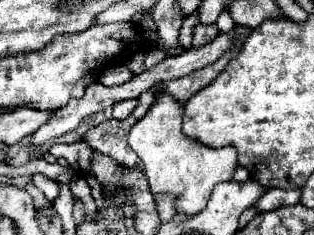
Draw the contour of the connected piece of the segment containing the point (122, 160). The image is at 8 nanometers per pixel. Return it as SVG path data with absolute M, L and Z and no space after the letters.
M152 90L144 92L144 96L138 98L138 106L134 108L134 112L126 120L108 120L108 122L102 122L102 124L94 126L84 140L96 152L112 158L122 168L134 168L134 170L144 172L140 158L128 146L128 132L130 132L132 124L136 124L144 116L144 112L150 108L152 100L154 100L154 92Z

